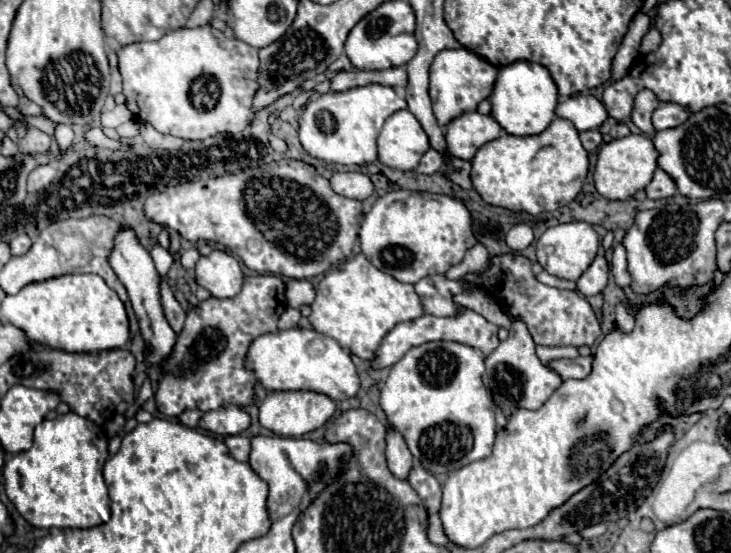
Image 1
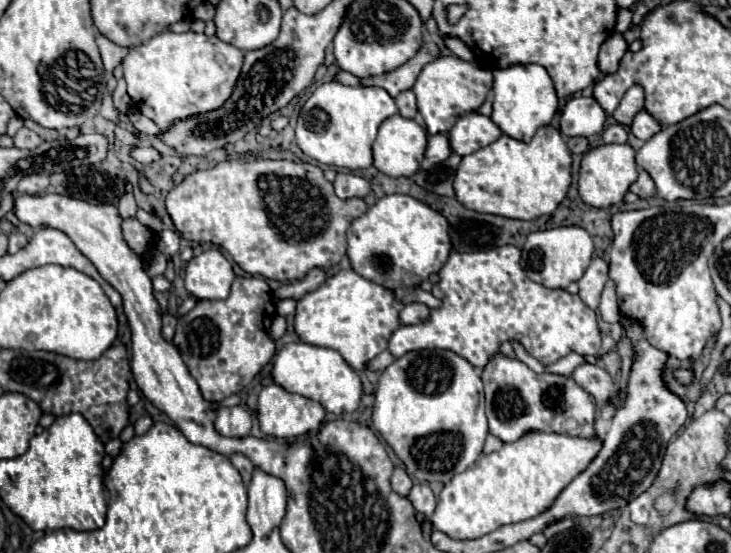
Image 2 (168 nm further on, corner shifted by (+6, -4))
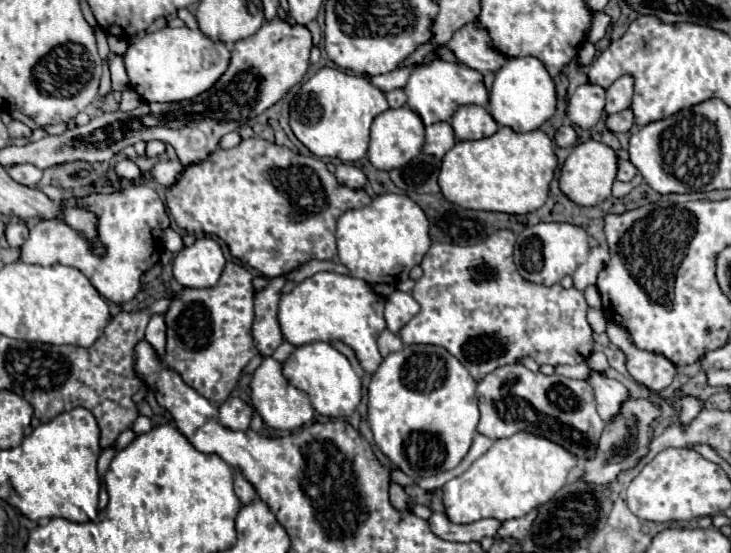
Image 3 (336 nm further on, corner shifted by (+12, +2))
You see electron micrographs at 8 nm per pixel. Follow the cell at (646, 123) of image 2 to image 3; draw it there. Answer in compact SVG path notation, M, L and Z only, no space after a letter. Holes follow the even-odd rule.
M632 110L610 114L606 118L606 130L610 130L610 132L628 132L632 126L634 126L634 114L632 114Z

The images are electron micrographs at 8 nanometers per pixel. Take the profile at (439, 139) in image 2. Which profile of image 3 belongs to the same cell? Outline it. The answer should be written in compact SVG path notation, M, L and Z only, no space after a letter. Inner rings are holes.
M438 122L426 128L426 144L424 144L426 154L434 154L436 158L442 158L454 144L456 144L454 130L448 122Z

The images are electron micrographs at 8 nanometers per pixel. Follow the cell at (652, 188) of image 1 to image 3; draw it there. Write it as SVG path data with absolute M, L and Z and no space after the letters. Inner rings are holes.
M622 158L618 160L618 174L616 174L618 180L630 182L636 174L638 174L638 170L636 170L636 166L632 166L630 160L622 160Z

